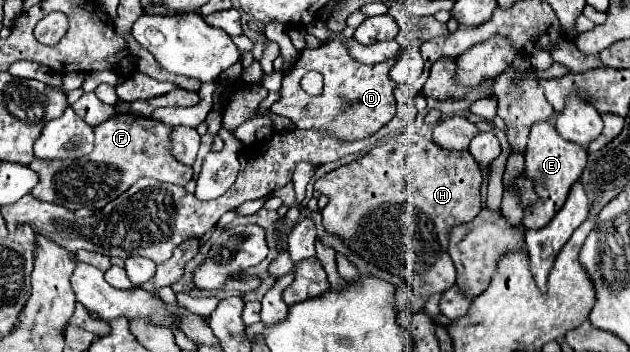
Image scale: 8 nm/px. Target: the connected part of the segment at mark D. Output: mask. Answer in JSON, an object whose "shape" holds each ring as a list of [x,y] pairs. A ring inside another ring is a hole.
{"shape":[[[328,40],[320,48],[304,48],[298,60],[282,78],[280,100],[272,104],[272,112],[290,118],[298,128],[324,130],[342,140],[356,140],[374,134],[384,124],[396,116],[396,82],[388,76],[394,60],[380,64],[364,64],[350,56],[348,48],[338,40]],[[316,70],[324,74],[324,92],[320,96],[310,96],[302,90],[300,80],[306,72]]]}

